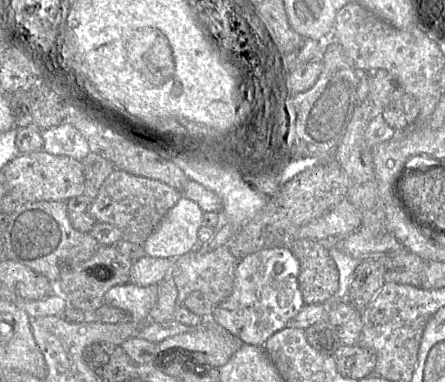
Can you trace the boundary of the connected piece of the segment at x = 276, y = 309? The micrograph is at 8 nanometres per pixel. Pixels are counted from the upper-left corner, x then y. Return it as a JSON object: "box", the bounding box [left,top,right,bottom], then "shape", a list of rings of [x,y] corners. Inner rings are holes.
{"box":[211,247,304,347],"shape":[[[266,247],[244,256],[236,267],[231,295],[216,305],[211,320],[244,344],[263,347],[276,332],[285,328],[304,306],[298,285],[300,263],[288,247]]]}

